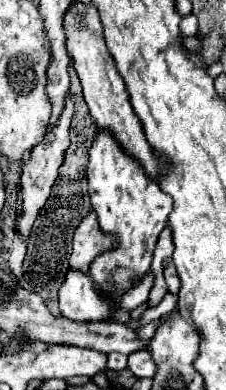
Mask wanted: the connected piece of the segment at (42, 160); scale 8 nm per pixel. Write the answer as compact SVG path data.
M69 92L69 98L65 98L65 114L61 114L61 118L57 120L57 126L53 126L53 130L49 130L45 134L45 138L31 150L31 156L29 156L29 160L23 166L23 172L21 172L23 214L17 220L17 230L21 232L23 238L29 236L29 230L31 230L37 214L43 208L43 204L47 202L47 198L51 194L51 186L57 180L57 170L63 164L65 150L69 148L69 124L71 124L71 116L73 116L73 94Z

